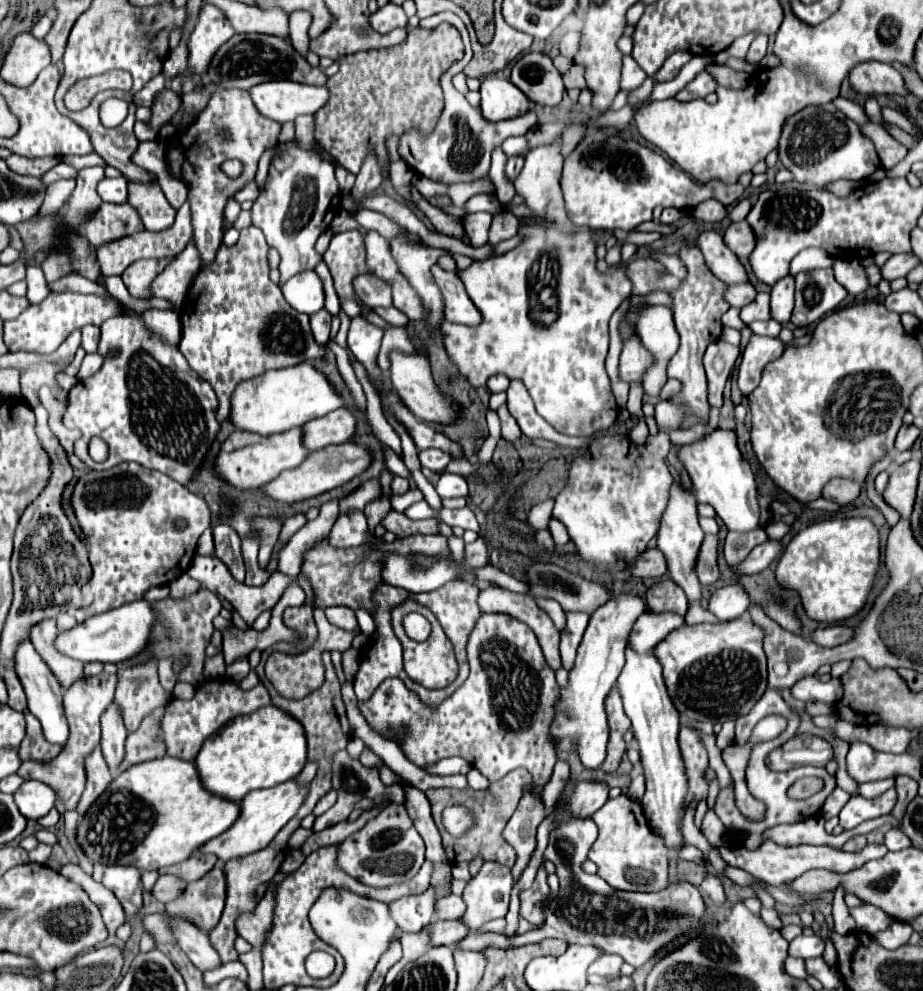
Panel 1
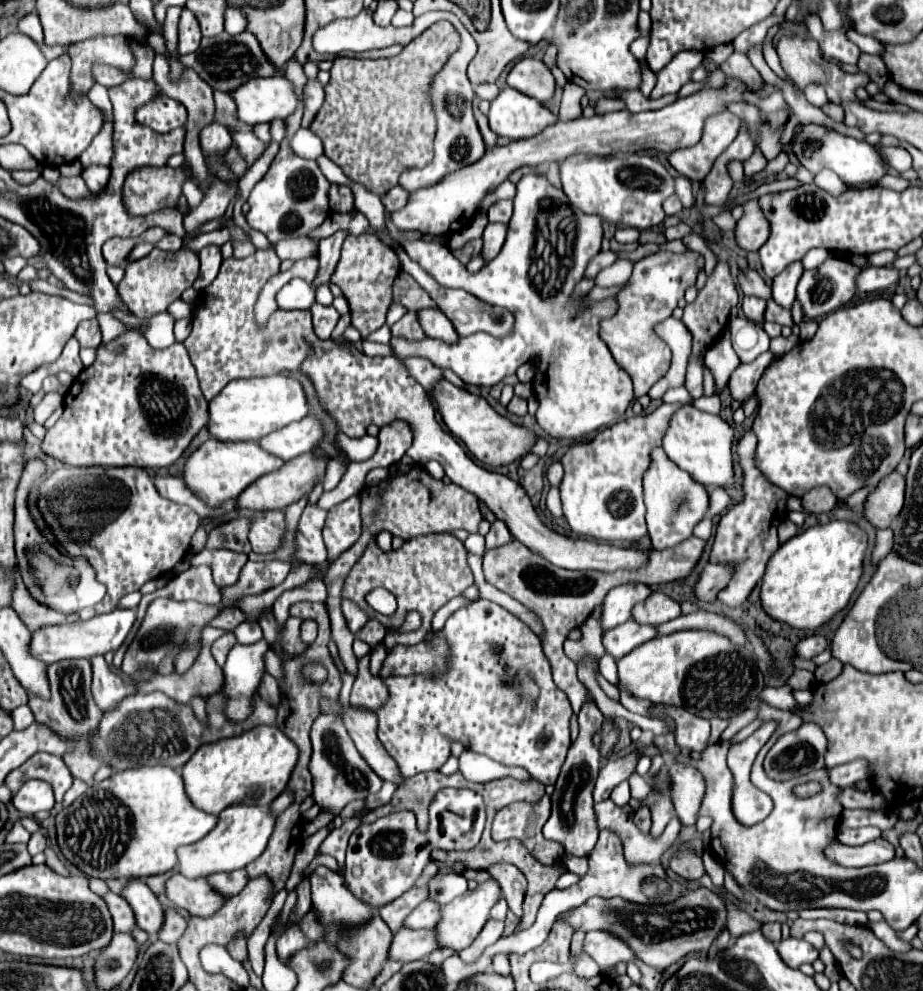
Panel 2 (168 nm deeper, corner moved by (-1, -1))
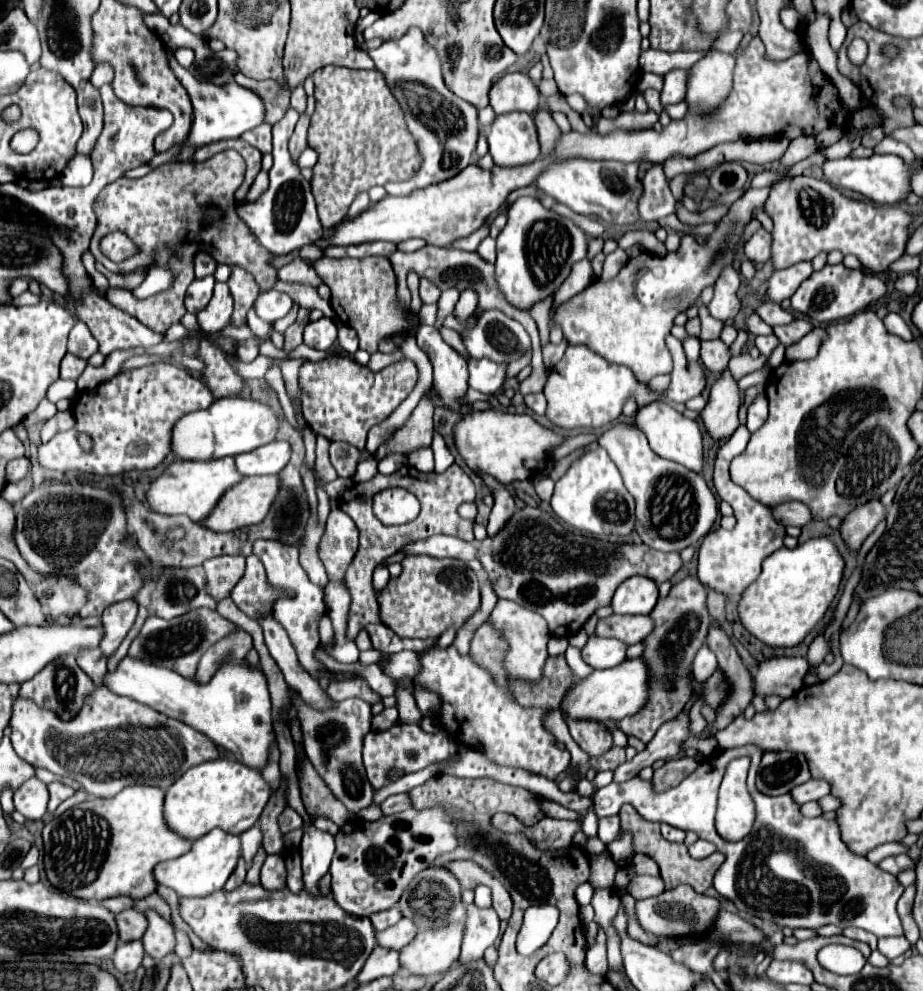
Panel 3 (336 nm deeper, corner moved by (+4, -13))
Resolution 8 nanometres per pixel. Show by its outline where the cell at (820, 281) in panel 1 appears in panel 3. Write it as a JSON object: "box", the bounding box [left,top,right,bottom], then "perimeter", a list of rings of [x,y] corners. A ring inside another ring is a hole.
{"box":[791,263,885,323],"perimeter":[[[839,263],[839,265],[825,265],[821,271],[813,271],[811,277],[805,279],[791,297],[791,305],[795,311],[807,315],[813,323],[831,323],[855,315],[857,311],[865,309],[871,301],[877,301],[883,295],[885,295],[885,283],[879,275],[847,269],[843,263]]]}

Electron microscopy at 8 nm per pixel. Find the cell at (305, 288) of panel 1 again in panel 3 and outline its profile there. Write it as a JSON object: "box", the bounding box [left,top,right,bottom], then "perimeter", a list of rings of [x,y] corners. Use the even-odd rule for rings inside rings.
{"box":[255,291,293,323],"perimeter":[[[263,291],[255,301],[257,315],[267,323],[275,323],[277,319],[285,317],[291,311],[291,307],[293,307],[293,299],[277,291]]]}

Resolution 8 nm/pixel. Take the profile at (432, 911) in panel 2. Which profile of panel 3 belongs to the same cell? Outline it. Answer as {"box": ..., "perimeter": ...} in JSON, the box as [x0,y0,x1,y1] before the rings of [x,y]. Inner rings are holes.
{"box":[377,919,417,949],"perimeter":[[[401,919],[397,925],[389,927],[389,931],[377,933],[377,945],[387,949],[403,949],[417,935],[417,925],[411,919]]]}

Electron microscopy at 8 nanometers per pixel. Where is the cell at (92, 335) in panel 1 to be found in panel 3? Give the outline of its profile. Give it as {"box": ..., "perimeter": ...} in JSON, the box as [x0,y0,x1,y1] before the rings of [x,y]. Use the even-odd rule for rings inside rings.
{"box":[69,323,99,359],"perimeter":[[[77,323],[69,333],[69,353],[79,355],[81,359],[89,359],[93,353],[97,353],[99,343],[93,339],[89,327],[85,323]]]}

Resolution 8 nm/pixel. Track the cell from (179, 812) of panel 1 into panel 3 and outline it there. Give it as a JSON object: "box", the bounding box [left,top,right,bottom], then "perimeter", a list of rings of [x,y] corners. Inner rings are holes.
{"box":[43,785,193,899],"perimeter":[[[129,785],[115,797],[87,799],[43,827],[47,879],[59,891],[81,899],[117,895],[147,897],[155,893],[153,867],[185,855],[193,841],[181,839],[163,817],[165,791],[151,785]]]}

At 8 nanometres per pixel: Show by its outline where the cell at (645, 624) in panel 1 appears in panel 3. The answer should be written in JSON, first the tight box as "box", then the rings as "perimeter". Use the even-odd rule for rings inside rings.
{"box":[581,637,627,669],"perimeter":[[[589,637],[581,655],[593,669],[609,669],[627,659],[627,643],[613,637]]]}

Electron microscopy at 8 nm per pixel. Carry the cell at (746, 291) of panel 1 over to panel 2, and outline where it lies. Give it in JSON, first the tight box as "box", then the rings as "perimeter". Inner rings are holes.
{"box":[742,297,766,323],"perimeter":[[[744,297],[742,299],[742,311],[744,311],[746,319],[750,319],[754,323],[764,323],[762,315],[766,311],[766,301],[758,299],[758,297]]]}

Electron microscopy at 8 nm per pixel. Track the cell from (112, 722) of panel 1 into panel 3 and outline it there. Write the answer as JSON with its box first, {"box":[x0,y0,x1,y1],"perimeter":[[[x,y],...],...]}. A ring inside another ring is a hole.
{"box":[77,651,107,687],"perimeter":[[[81,651],[77,655],[77,665],[91,677],[95,687],[105,687],[105,675],[107,675],[107,659],[99,651]]]}

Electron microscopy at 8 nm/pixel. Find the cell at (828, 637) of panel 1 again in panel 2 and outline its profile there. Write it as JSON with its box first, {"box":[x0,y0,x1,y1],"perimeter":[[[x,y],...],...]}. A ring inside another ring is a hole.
{"box":[796,635,826,659],"perimeter":[[[810,635],[810,637],[804,637],[796,647],[796,655],[802,657],[802,659],[812,659],[814,655],[822,653],[826,649],[826,637],[824,635]]]}

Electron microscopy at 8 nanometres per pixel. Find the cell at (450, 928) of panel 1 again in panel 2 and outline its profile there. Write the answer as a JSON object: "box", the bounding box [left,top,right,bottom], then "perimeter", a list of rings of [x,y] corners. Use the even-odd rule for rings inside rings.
{"box":[390,929,438,963],"perimeter":[[[402,929],[394,933],[394,939],[390,943],[390,959],[400,963],[410,963],[424,959],[430,951],[434,951],[438,945],[434,943],[434,931],[432,929]]]}

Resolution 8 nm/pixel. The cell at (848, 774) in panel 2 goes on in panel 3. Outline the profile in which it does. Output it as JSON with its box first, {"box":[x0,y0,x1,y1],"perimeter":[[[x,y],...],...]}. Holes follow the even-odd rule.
{"box":[791,779,831,803],"perimeter":[[[811,779],[809,783],[803,783],[801,787],[795,787],[791,791],[793,799],[797,803],[807,803],[807,801],[819,801],[821,797],[831,793],[831,783],[823,781],[823,779]]]}

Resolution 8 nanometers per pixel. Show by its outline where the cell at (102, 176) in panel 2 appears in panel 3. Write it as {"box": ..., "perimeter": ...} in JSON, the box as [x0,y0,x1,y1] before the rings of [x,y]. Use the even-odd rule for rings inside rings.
{"box":[61,155,93,187],"perimeter":[[[75,155],[73,163],[65,167],[65,175],[61,175],[61,183],[65,187],[87,187],[91,179],[93,179],[91,159],[85,159],[83,155]]]}

